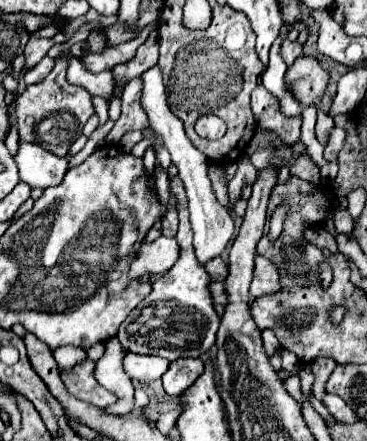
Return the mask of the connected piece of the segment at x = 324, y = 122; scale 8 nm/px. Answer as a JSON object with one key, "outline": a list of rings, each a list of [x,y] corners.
{"outline":[[[319,112],[317,114],[317,126],[315,126],[315,134],[317,134],[317,140],[325,146],[327,142],[329,142],[329,134],[331,134],[331,130],[333,130],[333,120],[331,120],[331,116],[327,116],[325,112]]]}

